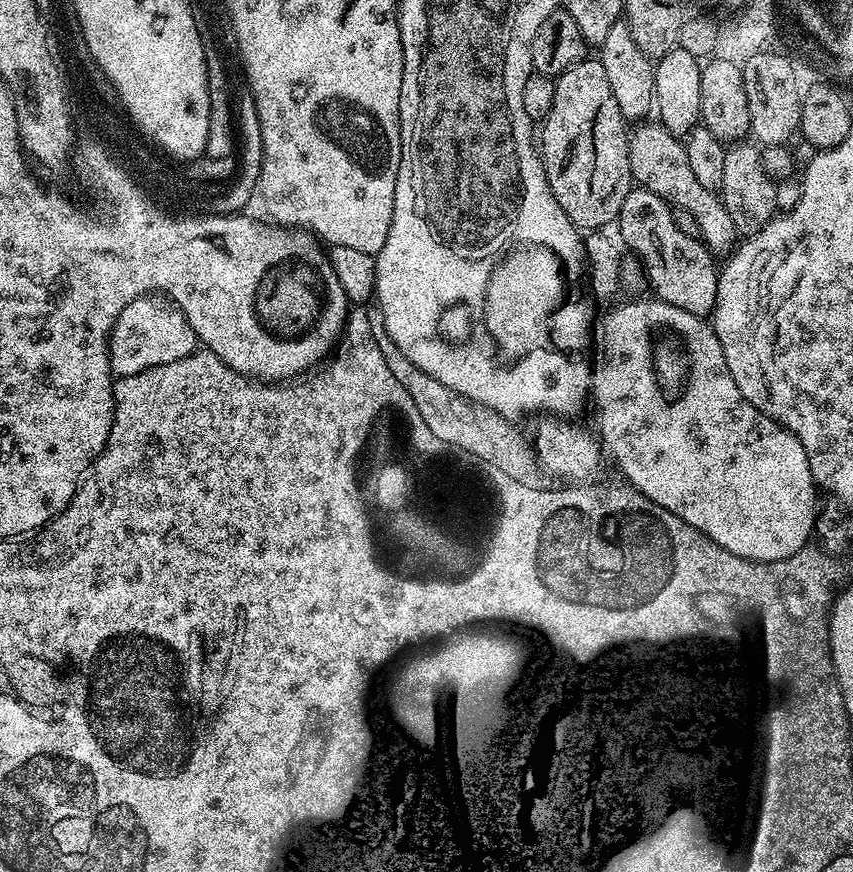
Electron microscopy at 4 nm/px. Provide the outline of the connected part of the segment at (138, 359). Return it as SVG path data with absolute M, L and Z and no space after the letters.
M149 294L131 300L116 315L112 331L108 334L108 357L112 375L116 378L162 366L166 362L176 362L197 351L197 348L196 332L188 317L171 299L160 294Z

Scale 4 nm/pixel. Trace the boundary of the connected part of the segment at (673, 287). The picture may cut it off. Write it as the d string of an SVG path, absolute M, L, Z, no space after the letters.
M641 186L633 187L631 192L626 194L626 202L622 202L622 210L618 217L620 224L619 239L632 247L631 252L643 267L643 275L646 280L652 283L652 288L657 297L666 302L670 302L679 308L685 308L690 314L695 316L711 317L712 307L716 304L716 277L718 275L718 264L713 253L709 251L702 239L682 234L675 221L673 206L658 194L652 193L650 189Z

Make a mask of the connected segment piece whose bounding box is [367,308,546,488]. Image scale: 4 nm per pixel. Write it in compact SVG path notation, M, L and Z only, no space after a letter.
M372 308L367 313L371 334L374 335L378 348L383 358L386 359L386 366L393 371L394 378L397 378L398 382L406 387L407 393L414 399L422 420L442 442L458 446L464 452L490 462L490 466L498 466L498 470L510 474L510 478L531 488L541 487L545 483L546 473L540 467L540 461L536 459L533 447L529 441L527 444L519 430L512 425L515 423L509 417L495 412L490 406L478 403L477 400L460 395L459 392L442 384L430 374L426 374L424 370L420 370L406 354L403 354L398 344L390 337L385 326L385 316L380 309Z

